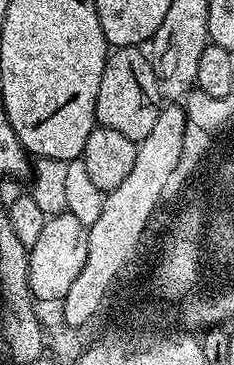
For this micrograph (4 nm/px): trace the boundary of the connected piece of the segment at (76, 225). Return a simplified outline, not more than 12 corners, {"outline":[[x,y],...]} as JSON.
{"outline":[[50,216],[29,249],[30,289],[60,302],[88,259],[89,229]]}

